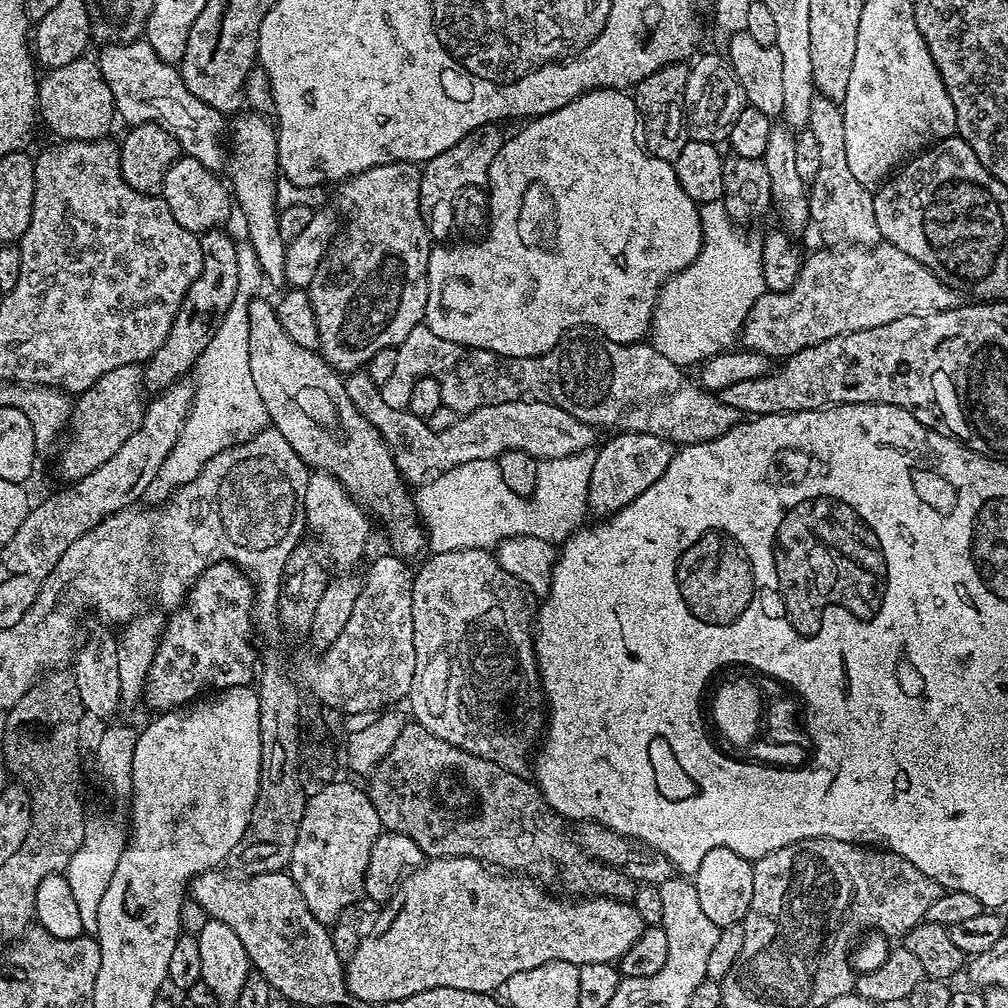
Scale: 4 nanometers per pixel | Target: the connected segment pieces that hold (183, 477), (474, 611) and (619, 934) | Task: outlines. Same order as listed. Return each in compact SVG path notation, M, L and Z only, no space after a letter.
M239 241L236 249L238 250L238 290L235 292L234 302L230 306L230 310L226 310L222 322L216 327L206 346L206 350L202 350L202 354L198 358L194 369L196 380L194 379L192 405L188 411L188 417L178 434L178 442L174 442L174 450L170 450L170 454L162 462L160 472L150 482L146 493L147 499L152 499L149 501L163 502L167 500L175 489L193 480L204 469L206 462L210 462L210 458L214 458L214 454L252 439L269 423L268 411L266 406L262 406L262 397L258 394L258 386L254 386L254 377L250 375L250 314L248 313L248 305L255 299L261 286L265 285L266 277L251 241Z
M467 548L466 550L450 550L449 552L432 552L429 555L429 560L425 562L424 565L419 569L418 567L415 569L413 578L412 578L412 626L414 628L414 658L416 661L414 662L414 678L412 679L412 685L410 686L410 690L408 691L406 700L407 703L412 703L412 712L414 715L415 723L418 723L424 727L430 734L434 734L439 740L442 742L450 742L450 746L458 746L462 751L469 752L470 754L474 754L475 756L480 756L484 760L489 760L490 762L494 762L498 766L502 766L506 770L510 770L511 772L519 772L523 773L525 771L524 767L529 767L530 757L533 755L534 749L538 744L538 733L541 731L542 725L546 720L546 708L545 708L545 699L543 691L540 687L540 671L538 670L538 666L536 665L536 646L534 643L534 616L530 611L528 613L528 604L524 601L524 596L526 597L525 589L522 585L513 578L510 574L506 572L499 565L499 562L496 560L495 555L487 548Z
M437 856L435 858L425 859L421 867L412 869L412 871L400 881L400 887L396 889L395 897L391 901L390 909L391 908L392 913L389 914L388 920L382 921L381 924L374 925L372 932L365 931L363 935L361 935L358 950L354 950L354 954L346 962L344 981L348 987L348 992L354 994L354 998L358 998L362 1002L394 1002L395 1000L405 1000L414 994L422 994L422 990L434 990L438 986L450 986L454 990L474 990L475 992L487 992L492 994L497 990L503 989L505 982L514 974L522 974L522 970L534 970L534 966L546 966L546 962L570 962L577 966L581 964L589 964L590 962L606 962L607 964L619 962L619 960L621 960L626 954L626 950L630 950L630 946L634 946L634 942L638 942L638 938L644 933L646 927L642 920L642 915L635 909L632 902L611 900L605 896L594 896L591 898L561 898L559 895L549 894L543 887L541 887L541 885L537 884L535 880L529 878L527 875L505 874L503 871L493 870L489 865L485 864L483 860L475 860L469 856Z

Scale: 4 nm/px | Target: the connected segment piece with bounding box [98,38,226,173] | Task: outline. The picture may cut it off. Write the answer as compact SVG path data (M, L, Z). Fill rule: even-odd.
M144 38L129 44L106 44L99 51L102 78L106 78L106 86L114 98L117 117L121 121L124 119L125 125L162 126L174 134L183 155L202 162L202 166L214 173L219 173L225 167L226 144L220 141L226 136L225 113L206 106L202 98L194 98L194 94L186 90L186 82L182 82L177 65L162 62L162 58L154 54L154 48Z

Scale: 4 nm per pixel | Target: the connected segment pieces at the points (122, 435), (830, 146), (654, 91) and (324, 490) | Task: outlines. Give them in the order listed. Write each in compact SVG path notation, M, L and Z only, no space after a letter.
M127 364L118 366L118 370L110 370L110 374L102 374L85 392L75 397L67 429L68 441L59 449L60 457L56 460L56 472L64 482L75 482L86 478L102 462L114 458L122 442L138 430L144 417L146 396L142 391L144 373L141 365Z
M817 94L810 102L810 118L808 119L807 131L814 134L818 141L818 174L810 181L808 188L808 214L811 223L816 224L818 231L824 235L825 245L844 246L851 242L856 246L868 246L881 239L878 230L878 218L874 218L873 193L854 178L850 171L850 161L846 159L846 122L844 121L844 110L839 103L831 101Z
M681 62L668 64L654 74L642 78L634 86L634 99L638 113L638 124L642 129L642 143L648 155L674 162L678 154L682 154L682 146L686 146L689 134L684 122L684 95L686 94L686 78L689 65Z
M313 471L306 482L302 520L306 528L308 523L309 530L320 539L321 546L328 551L327 559L332 559L336 564L344 564L340 566L356 566L352 564L358 563L363 556L373 524L369 513L348 495L347 488L342 487L340 481L330 474L317 471Z

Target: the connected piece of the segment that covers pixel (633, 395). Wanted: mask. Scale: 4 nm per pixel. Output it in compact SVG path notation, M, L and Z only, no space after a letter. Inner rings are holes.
M421 323L410 330L410 334L396 348L398 362L390 382L382 386L386 406L407 409L410 390L414 382L423 376L432 376L444 395L444 403L458 414L473 412L482 406L498 406L502 402L533 400L550 402L550 406L562 406L566 414L574 414L578 422L590 424L597 430L603 428L625 427L632 432L654 434L666 438L677 446L696 445L698 442L712 441L739 424L744 414L732 406L726 406L715 393L702 388L683 373L681 365L670 361L666 355L658 352L650 342L637 344L611 342L595 328L573 330L564 336L546 354L530 358L510 358L499 356L490 350L467 348L458 342L446 342L438 338L434 330Z

